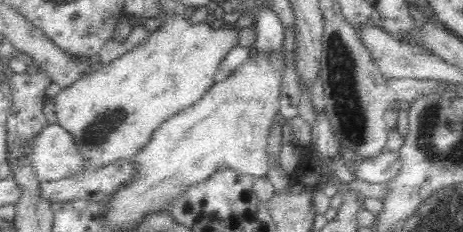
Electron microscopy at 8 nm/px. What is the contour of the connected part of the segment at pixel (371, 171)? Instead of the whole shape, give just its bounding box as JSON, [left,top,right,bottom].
[348,151,403,183]

